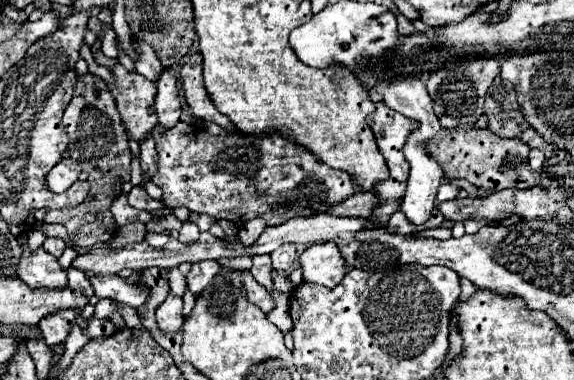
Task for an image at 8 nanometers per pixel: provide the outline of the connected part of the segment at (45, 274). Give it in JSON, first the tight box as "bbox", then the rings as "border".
{"bbox":[18,241,68,289],"border":[[[26,241],[20,243],[24,253],[18,265],[18,277],[32,289],[44,287],[44,289],[60,289],[68,285],[66,271],[60,267],[56,257],[48,255],[42,247],[34,253],[28,251]]]}

